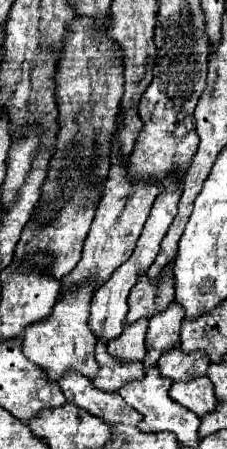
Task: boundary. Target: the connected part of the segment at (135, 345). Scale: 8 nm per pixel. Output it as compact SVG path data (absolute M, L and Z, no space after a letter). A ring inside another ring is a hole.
M141 318L135 324L125 326L123 334L107 344L107 352L119 362L143 362L147 322L147 318Z

